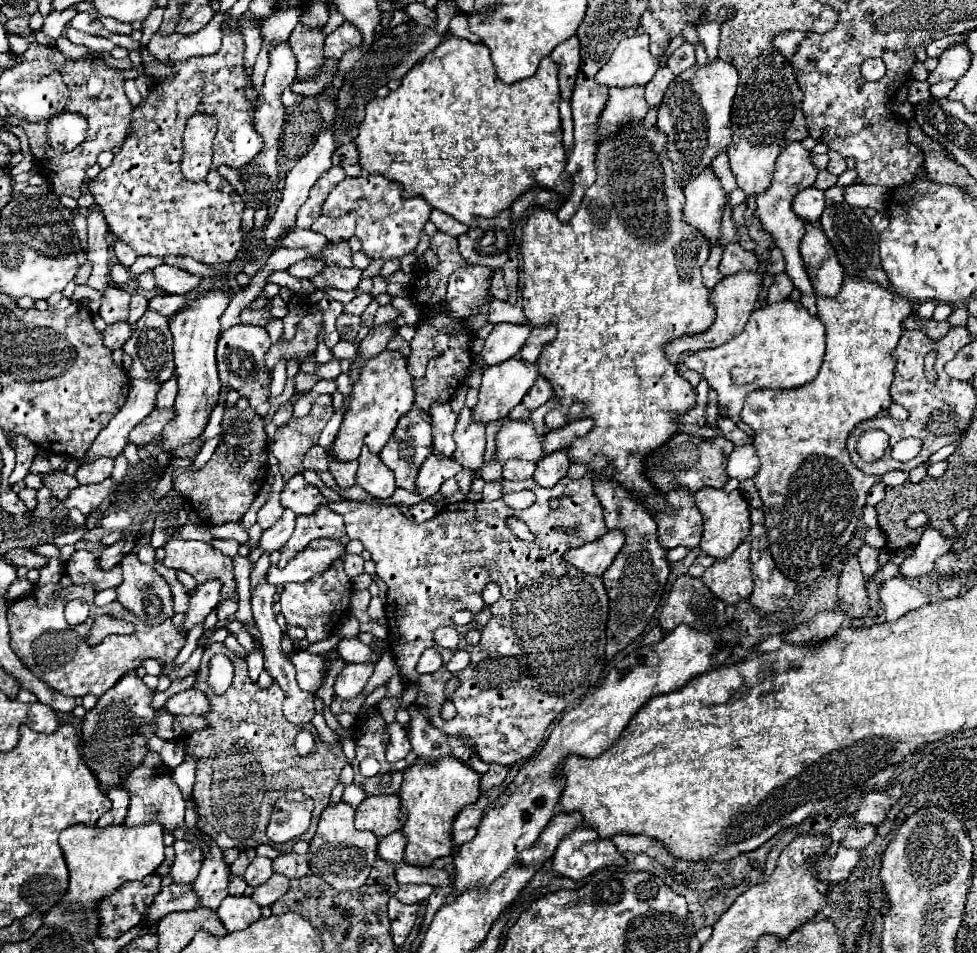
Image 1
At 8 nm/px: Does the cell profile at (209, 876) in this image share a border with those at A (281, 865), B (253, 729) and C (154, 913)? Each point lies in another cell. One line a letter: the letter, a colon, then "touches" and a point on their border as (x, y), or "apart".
A: apart
B: touches (217, 844)
C: touches (196, 894)

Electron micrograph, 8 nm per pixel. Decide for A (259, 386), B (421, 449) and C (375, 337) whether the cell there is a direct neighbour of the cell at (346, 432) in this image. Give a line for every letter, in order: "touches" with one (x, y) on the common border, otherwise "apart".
A: apart
B: touches (395, 429)
C: touches (364, 364)

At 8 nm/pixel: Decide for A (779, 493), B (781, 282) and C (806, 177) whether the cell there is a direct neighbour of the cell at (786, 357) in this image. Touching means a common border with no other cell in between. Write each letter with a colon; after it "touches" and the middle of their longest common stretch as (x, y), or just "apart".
A: touches (798, 386)
B: touches (778, 301)
C: touches (807, 309)

